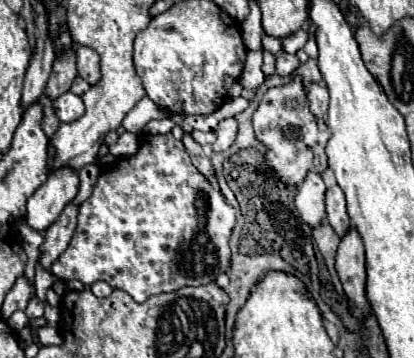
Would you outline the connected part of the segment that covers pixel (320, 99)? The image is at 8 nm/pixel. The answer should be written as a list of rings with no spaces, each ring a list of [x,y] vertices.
[[[310,83],[310,111],[316,115],[316,117],[326,117],[326,109],[328,109],[328,93],[326,93],[326,87],[322,83]]]

